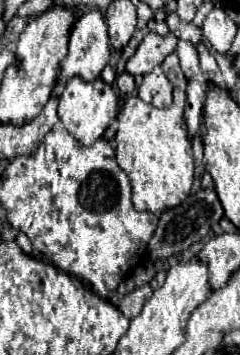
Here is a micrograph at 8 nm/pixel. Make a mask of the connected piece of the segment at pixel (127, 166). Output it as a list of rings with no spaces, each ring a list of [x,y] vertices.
[[[169,54],[165,60],[165,74],[173,84],[173,104],[169,108],[157,110],[141,102],[137,96],[131,96],[117,116],[117,164],[129,178],[133,188],[133,206],[139,212],[163,212],[177,206],[191,194],[191,180],[195,179],[195,160],[183,116],[187,80],[175,54]]]

